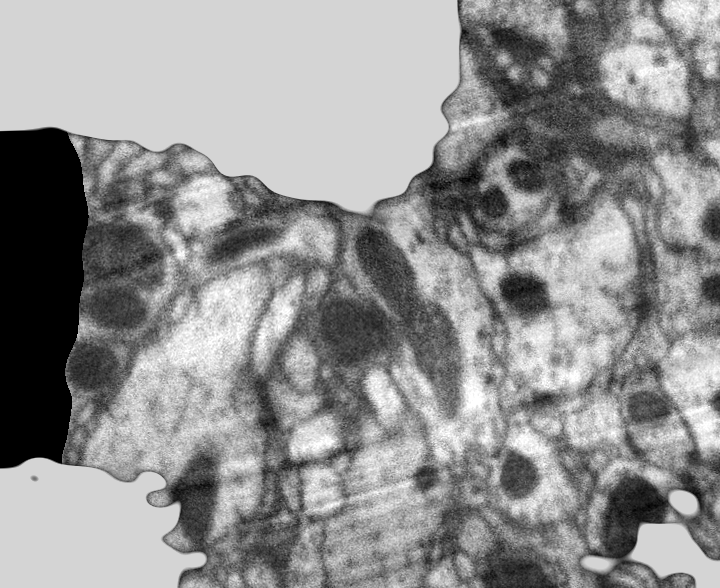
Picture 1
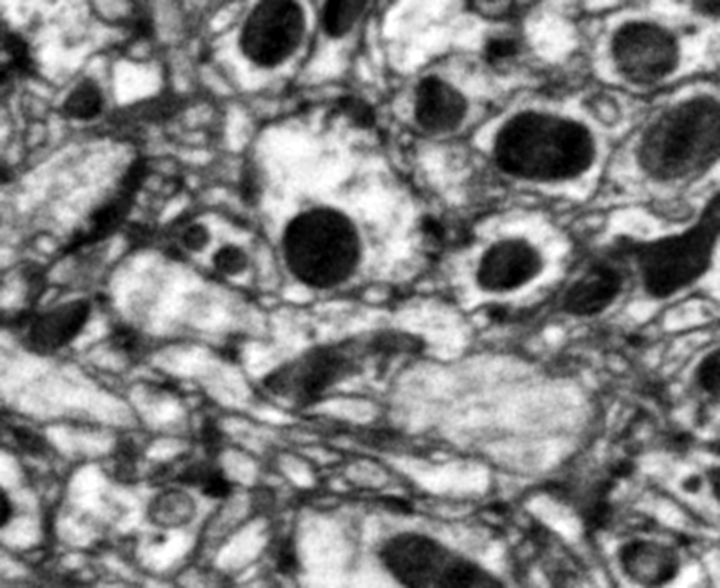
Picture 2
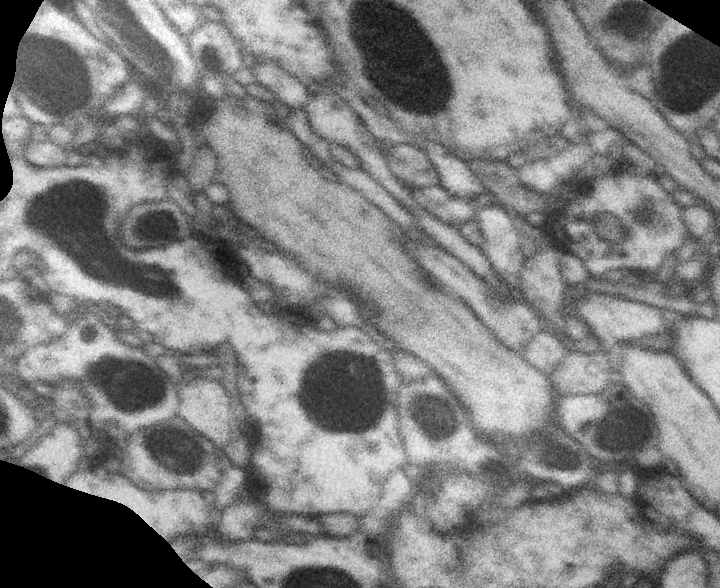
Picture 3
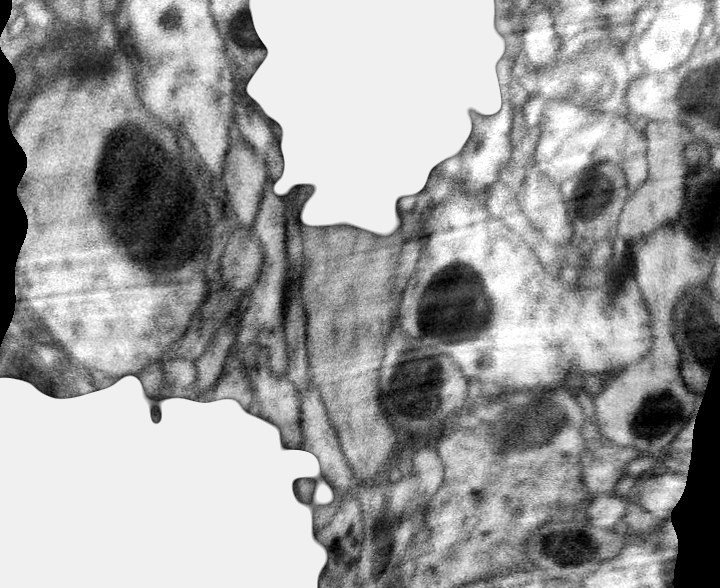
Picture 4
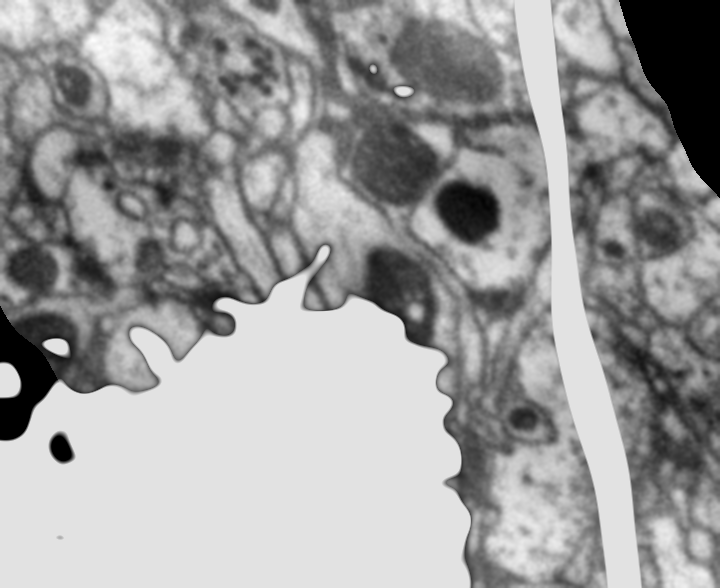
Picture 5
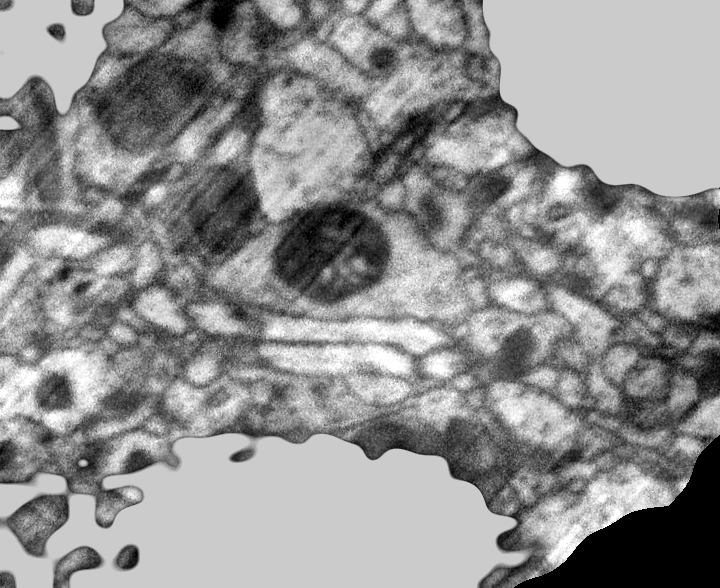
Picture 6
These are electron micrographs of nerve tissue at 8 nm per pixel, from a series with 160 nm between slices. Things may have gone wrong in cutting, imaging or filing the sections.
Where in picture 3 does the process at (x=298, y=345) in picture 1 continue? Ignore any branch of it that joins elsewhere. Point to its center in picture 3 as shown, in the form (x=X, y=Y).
(x=409, y=164)

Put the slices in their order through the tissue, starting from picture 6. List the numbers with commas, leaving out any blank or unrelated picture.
6, 5, 4, 3, 2, 1

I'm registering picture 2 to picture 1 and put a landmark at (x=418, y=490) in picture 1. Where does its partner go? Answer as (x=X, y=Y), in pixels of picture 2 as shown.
(x=492, y=378)

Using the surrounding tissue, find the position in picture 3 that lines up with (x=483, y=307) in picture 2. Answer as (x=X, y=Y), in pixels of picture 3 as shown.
(x=237, y=273)

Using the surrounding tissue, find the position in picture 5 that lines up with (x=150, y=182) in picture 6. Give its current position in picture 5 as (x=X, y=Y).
(x=377, y=94)

